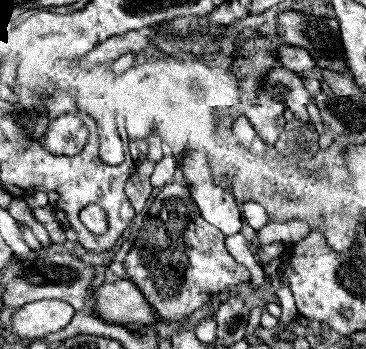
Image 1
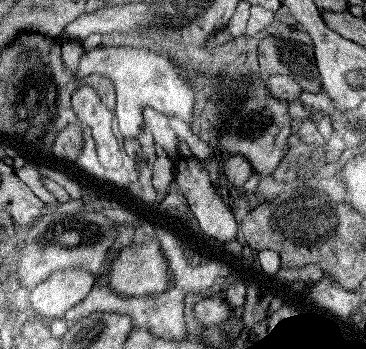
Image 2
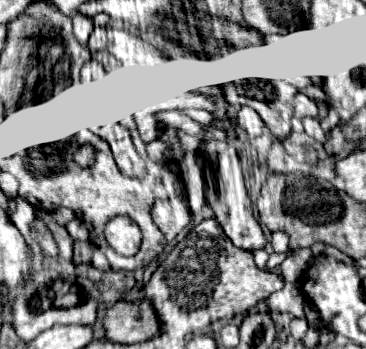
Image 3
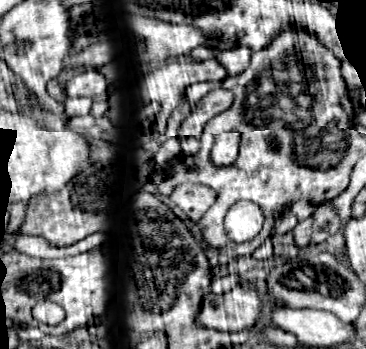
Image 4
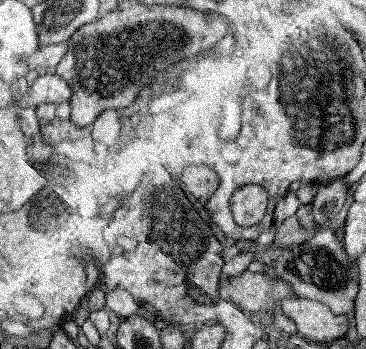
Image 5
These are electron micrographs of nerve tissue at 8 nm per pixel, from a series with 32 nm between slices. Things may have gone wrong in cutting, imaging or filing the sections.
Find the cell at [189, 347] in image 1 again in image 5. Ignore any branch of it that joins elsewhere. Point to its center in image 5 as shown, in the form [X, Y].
[208, 340]

